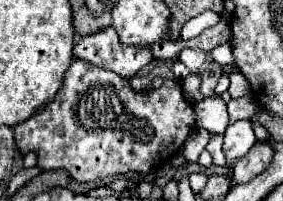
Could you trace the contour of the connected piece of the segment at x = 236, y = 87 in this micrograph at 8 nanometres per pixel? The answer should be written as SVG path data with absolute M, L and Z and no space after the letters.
M235 71L229 77L231 77L231 85L229 85L231 97L241 97L241 95L249 93L249 81L247 81L247 77L243 73Z

